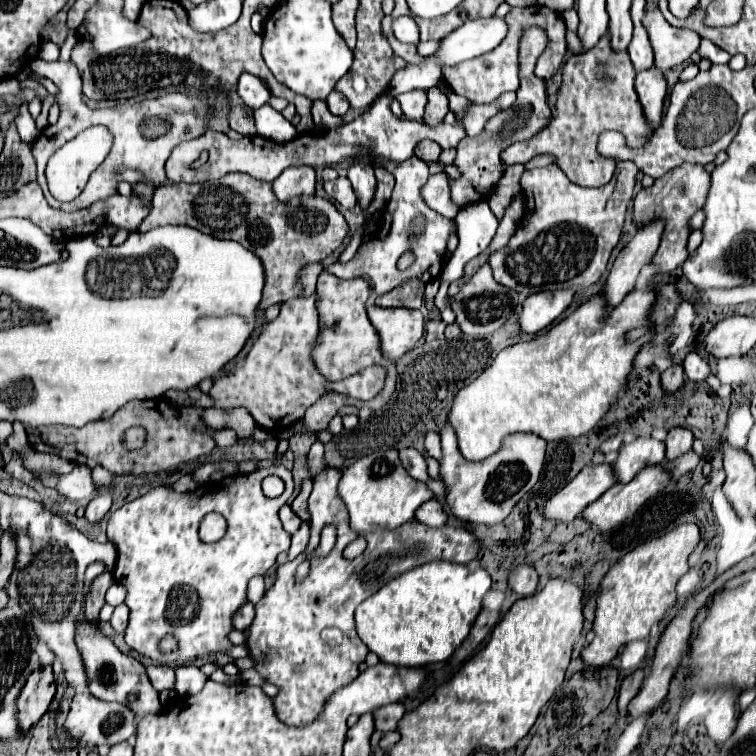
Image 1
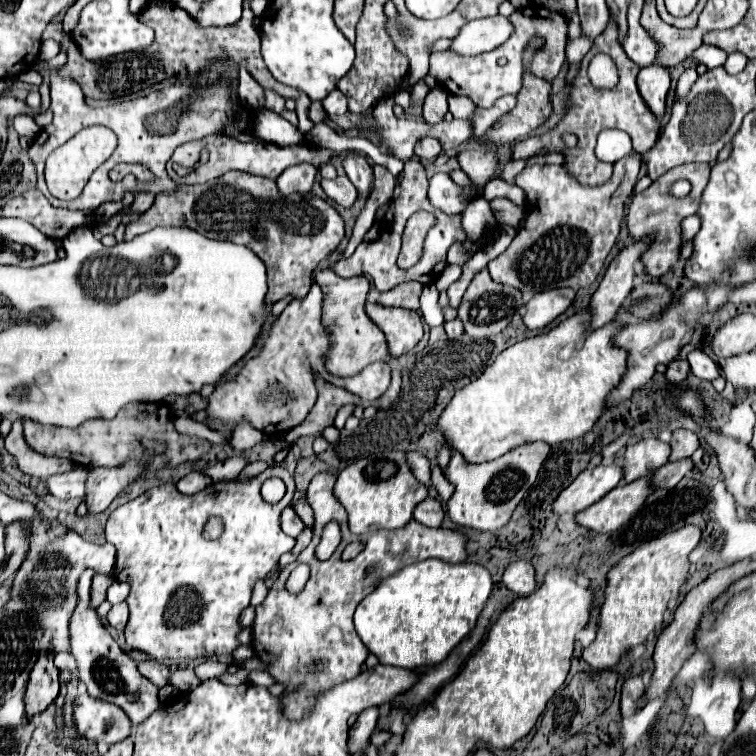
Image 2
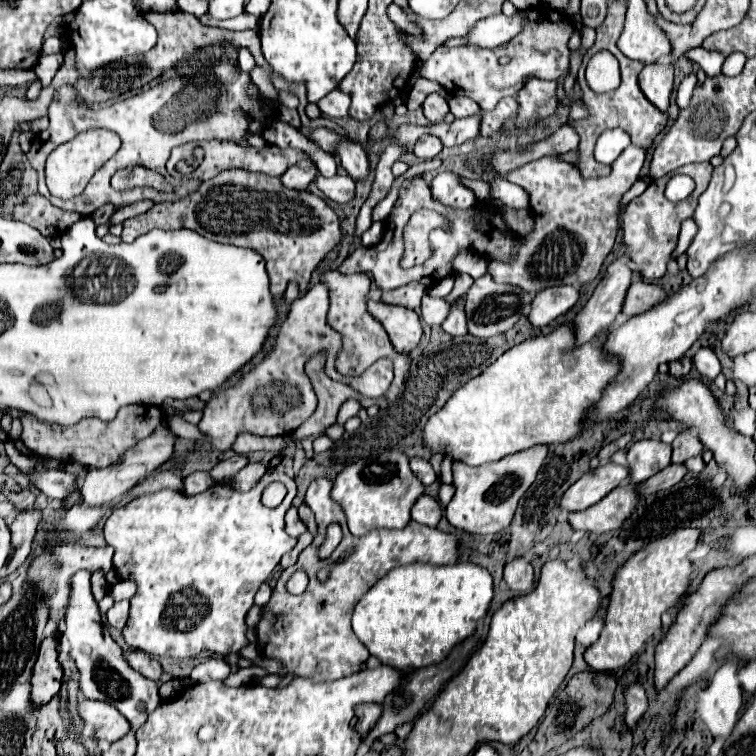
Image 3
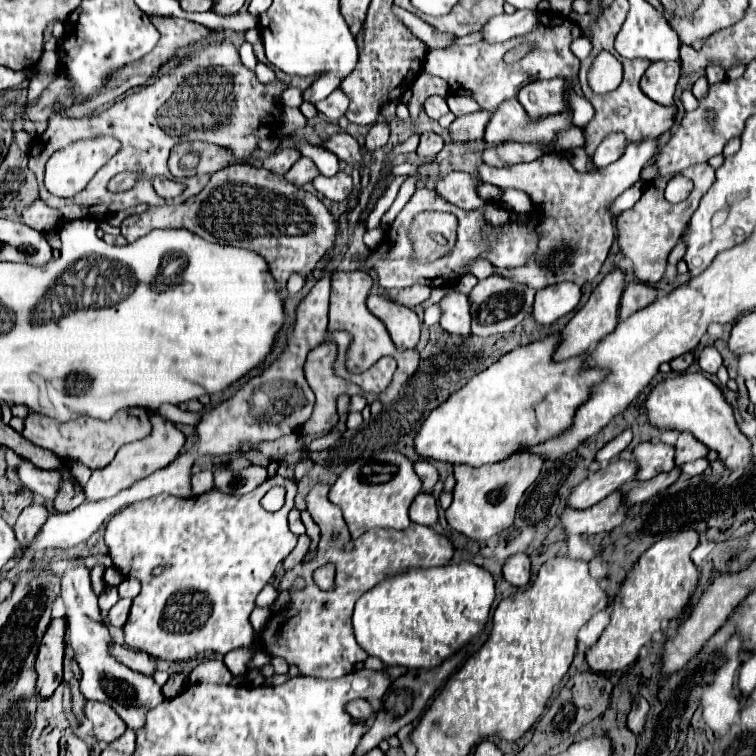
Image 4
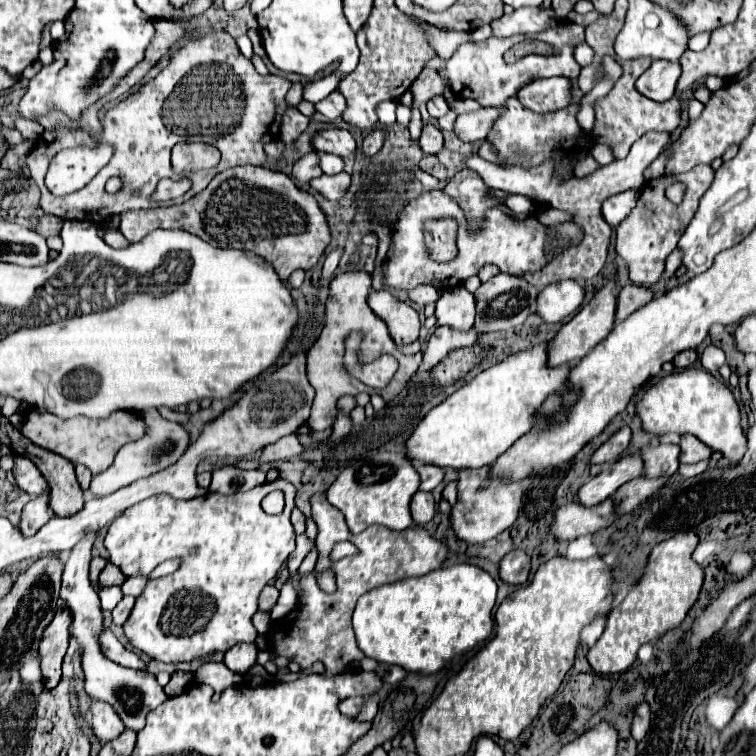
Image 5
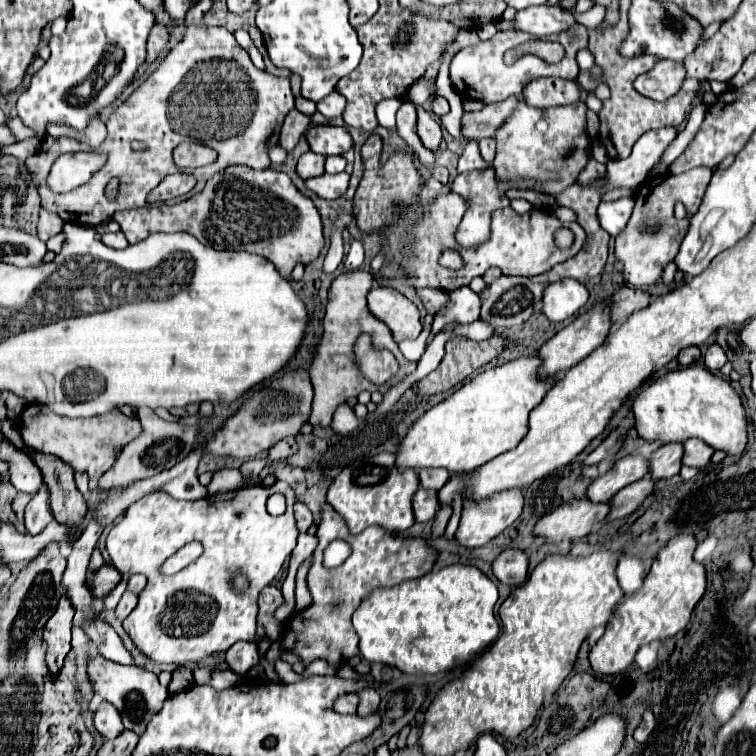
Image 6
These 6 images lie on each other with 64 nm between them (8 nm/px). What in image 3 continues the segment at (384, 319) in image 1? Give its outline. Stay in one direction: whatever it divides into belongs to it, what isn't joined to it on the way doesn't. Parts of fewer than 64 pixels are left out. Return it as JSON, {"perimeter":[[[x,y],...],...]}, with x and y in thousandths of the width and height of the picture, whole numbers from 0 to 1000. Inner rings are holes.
{"perimeter":[[[487,397],[487,413],[508,431],[526,468],[537,468],[553,458],[558,447],[558,431],[548,410]]]}

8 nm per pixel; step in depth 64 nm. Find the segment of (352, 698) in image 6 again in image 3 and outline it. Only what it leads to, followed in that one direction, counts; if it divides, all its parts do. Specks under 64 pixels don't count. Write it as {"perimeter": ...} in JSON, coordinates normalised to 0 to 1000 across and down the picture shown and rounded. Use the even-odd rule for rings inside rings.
{"perimeter":[[[479,931],[479,934],[474,934],[471,937],[471,950],[474,950],[474,955],[471,955],[471,968],[476,971],[476,976],[481,979],[484,976],[484,971],[495,963],[495,958],[500,955],[500,950],[503,950],[503,944],[505,944],[505,934],[500,934],[500,931]]]}

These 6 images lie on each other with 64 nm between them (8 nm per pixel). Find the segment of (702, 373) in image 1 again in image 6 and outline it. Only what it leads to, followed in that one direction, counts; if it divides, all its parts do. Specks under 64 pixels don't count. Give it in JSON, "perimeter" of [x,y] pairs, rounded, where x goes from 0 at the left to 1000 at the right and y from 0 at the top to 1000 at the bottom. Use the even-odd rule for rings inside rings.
{"perimeter":[[[942,455],[931,468],[931,484],[944,492],[944,489],[952,489],[958,481],[960,481],[958,463],[950,455]]]}

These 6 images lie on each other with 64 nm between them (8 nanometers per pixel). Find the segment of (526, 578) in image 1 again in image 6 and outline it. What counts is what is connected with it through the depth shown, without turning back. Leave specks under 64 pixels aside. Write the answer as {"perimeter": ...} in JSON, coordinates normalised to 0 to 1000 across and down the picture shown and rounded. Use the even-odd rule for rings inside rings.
{"perimeter":[[[669,728],[653,743],[653,762],[667,772],[690,772],[698,762],[698,735],[690,728]]]}

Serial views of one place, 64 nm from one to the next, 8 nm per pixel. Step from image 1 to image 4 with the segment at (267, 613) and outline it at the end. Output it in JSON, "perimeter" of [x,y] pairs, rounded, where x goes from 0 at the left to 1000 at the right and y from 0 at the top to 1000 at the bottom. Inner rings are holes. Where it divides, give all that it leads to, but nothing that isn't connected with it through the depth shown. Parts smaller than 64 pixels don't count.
{"perimeter":[[[418,640],[405,656],[407,677],[413,680],[415,690],[423,696],[421,725],[410,743],[399,741],[392,751],[376,759],[368,786],[381,783],[384,794],[370,810],[357,812],[349,833],[344,836],[347,860],[352,865],[370,868],[381,878],[394,881],[399,894],[415,894],[429,899],[452,897],[471,886],[468,878],[481,876],[487,870],[487,865],[468,847],[468,836],[466,836],[466,807],[471,794],[481,783],[487,783],[492,775],[511,767],[513,762],[521,762],[529,754],[590,749],[601,735],[601,722],[590,709],[574,704],[571,698],[553,696],[548,690],[537,701],[497,698],[466,714],[460,696],[452,685],[452,675],[434,661],[434,648],[437,648],[437,640]],[[442,701],[450,709],[442,720],[437,720]],[[463,717],[468,720],[468,725],[463,730],[455,730],[455,722]],[[437,743],[444,746],[444,767],[442,767],[442,778],[429,783],[413,767],[413,757]],[[394,762],[405,765],[402,780],[386,780],[386,770]]]}

